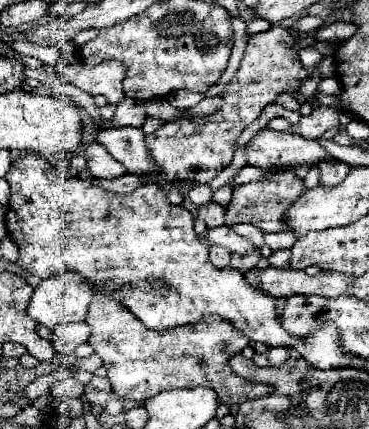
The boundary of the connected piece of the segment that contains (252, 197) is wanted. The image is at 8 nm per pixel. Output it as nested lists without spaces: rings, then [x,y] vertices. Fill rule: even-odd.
[[[273,171],[261,181],[249,183],[249,185],[239,185],[233,191],[233,201],[225,209],[225,225],[237,225],[237,223],[251,223],[259,227],[265,233],[279,233],[285,231],[287,225],[281,221],[281,215],[289,205],[297,201],[301,191],[305,189],[303,181],[295,177],[293,171]]]

